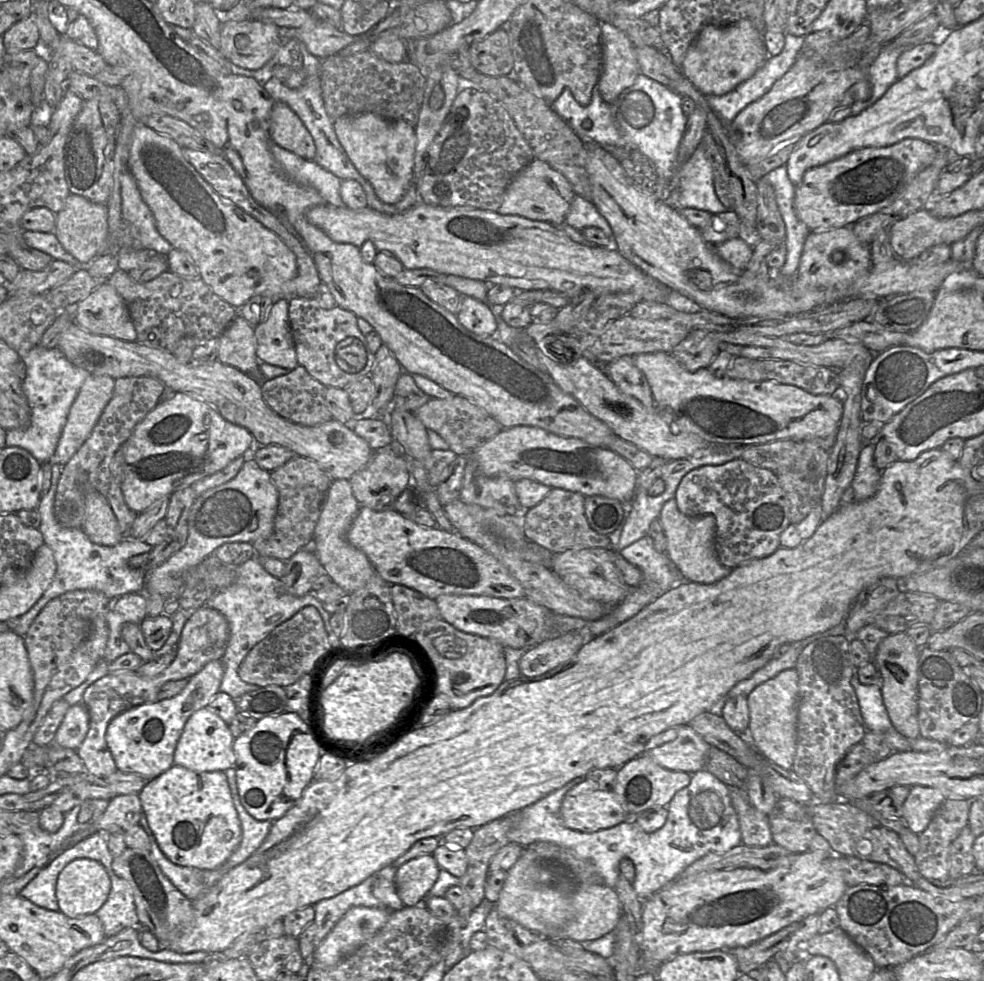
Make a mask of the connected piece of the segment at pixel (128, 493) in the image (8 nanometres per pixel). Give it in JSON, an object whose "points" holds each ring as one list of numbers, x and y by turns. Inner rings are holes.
{"points":[[177,392,151,410,123,444,121,489,127,506,137,514,174,492,210,476,242,456,252,445,252,434,226,421,210,404]]}

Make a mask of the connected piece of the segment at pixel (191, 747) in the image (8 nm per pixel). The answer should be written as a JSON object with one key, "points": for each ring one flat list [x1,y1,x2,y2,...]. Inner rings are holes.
{"points":[[207,708,195,711,187,720,174,752,174,765,194,771,226,771,236,766,235,737,229,725]]}

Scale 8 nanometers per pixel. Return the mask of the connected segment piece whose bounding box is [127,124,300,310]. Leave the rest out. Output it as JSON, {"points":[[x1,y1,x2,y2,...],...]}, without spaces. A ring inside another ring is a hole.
{"points":[[137,124,132,134,127,168,154,217,158,232,173,249,182,251,194,262,199,278,217,296,237,310,251,297,257,295,287,301,300,298,295,293,295,278,298,271,294,253,274,232,217,194,184,157,183,148,177,142,152,128]]}

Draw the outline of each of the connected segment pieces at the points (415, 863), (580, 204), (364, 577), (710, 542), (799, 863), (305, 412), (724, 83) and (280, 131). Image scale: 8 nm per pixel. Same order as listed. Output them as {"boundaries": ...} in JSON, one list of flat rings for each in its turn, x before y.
{"boundaries":[[[422,855,400,866,395,885,403,904,408,907,422,904,438,879,440,867,433,855]],[[575,195,566,215,565,223,559,228,574,242,587,247,596,247,595,244,588,242,580,232,588,227,599,228,607,237,612,237,609,223,599,213,595,205,583,197]],[[333,480,325,496,312,538,312,549,316,553,323,571,346,594,362,588,375,571,367,556,352,546,346,538,347,531,360,507,353,495,349,480]],[[673,498,665,502,658,520,667,540,665,553,677,568,682,581,711,584,731,573,732,569,720,563,715,551,716,521,713,515,687,516,679,511]],[[823,851,792,853,784,863,770,870,746,867,723,869,672,882,643,900,642,929,639,933,643,959,666,962,685,953,749,946,792,923,834,907,848,887,841,871,832,866,832,853]],[[298,365,286,375,261,381,262,396,266,404,281,417,300,425,316,426,332,418,324,399,325,386]],[[741,19,733,24,705,26,690,44,682,64,682,71,687,79,705,96,721,96,735,89,742,82,750,79,769,57,763,34,749,19]],[[275,102,270,119,270,141,302,159,312,161,316,155,314,140,297,114,283,102]]]}

